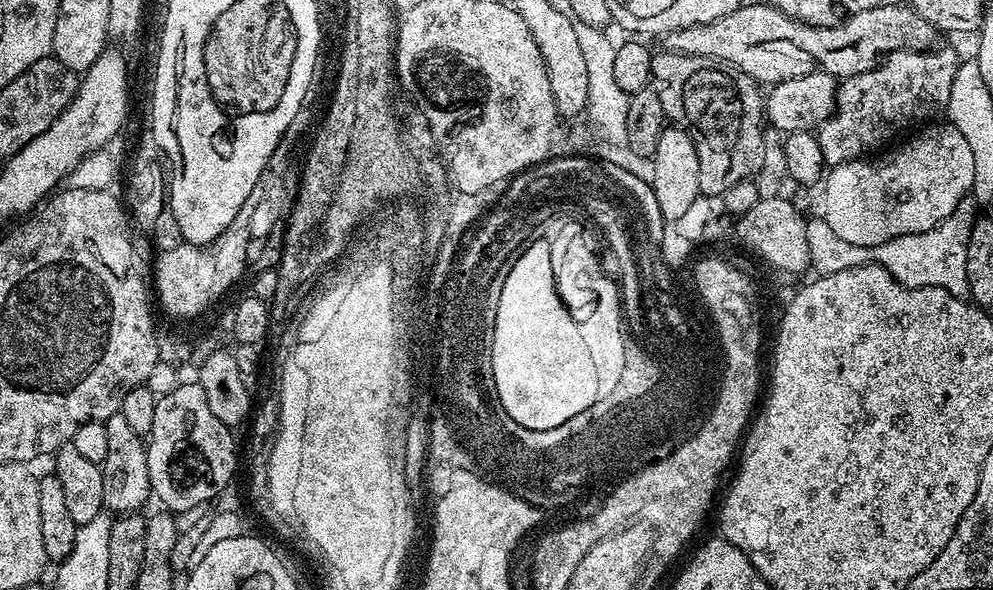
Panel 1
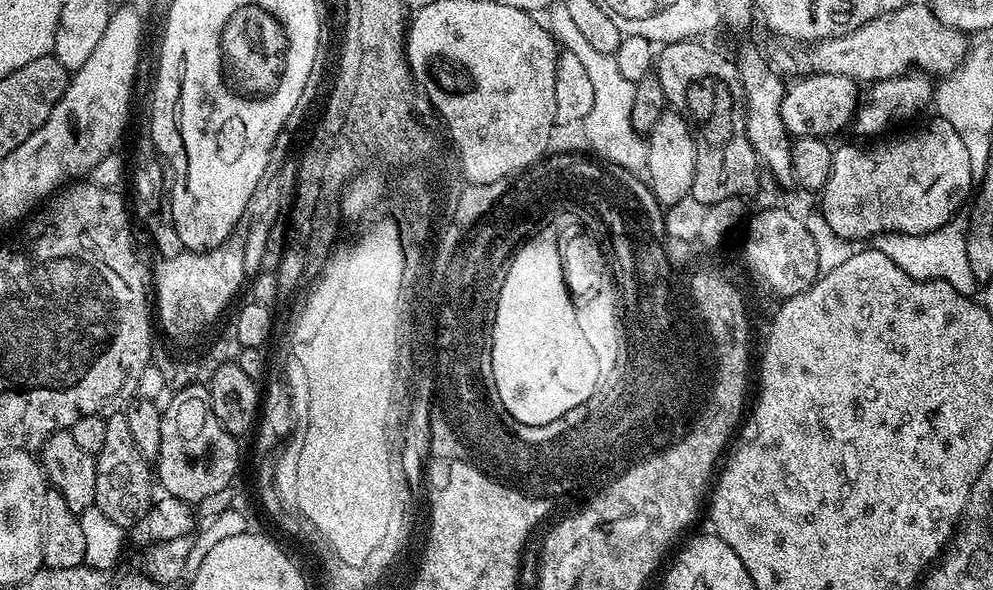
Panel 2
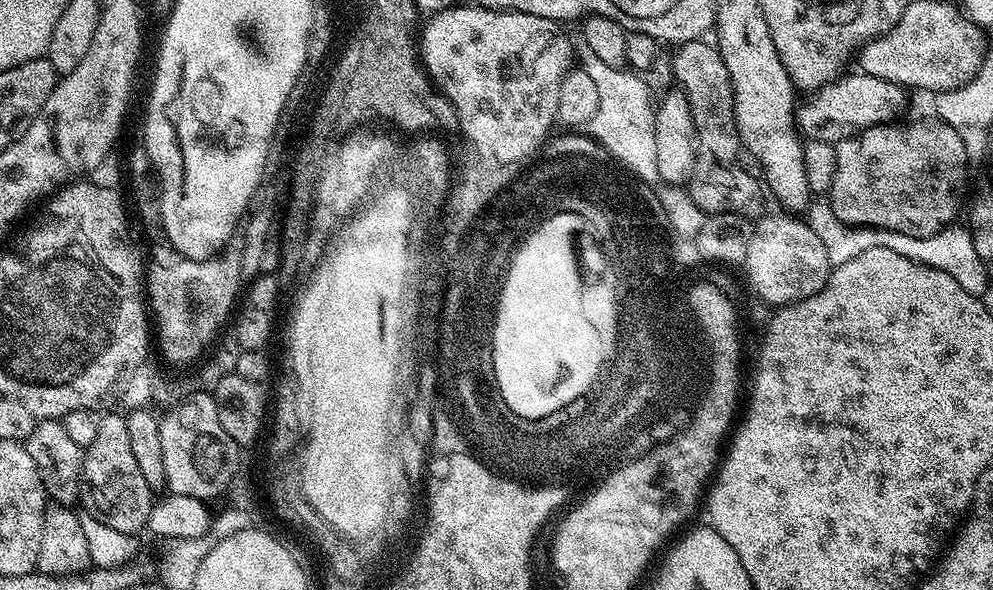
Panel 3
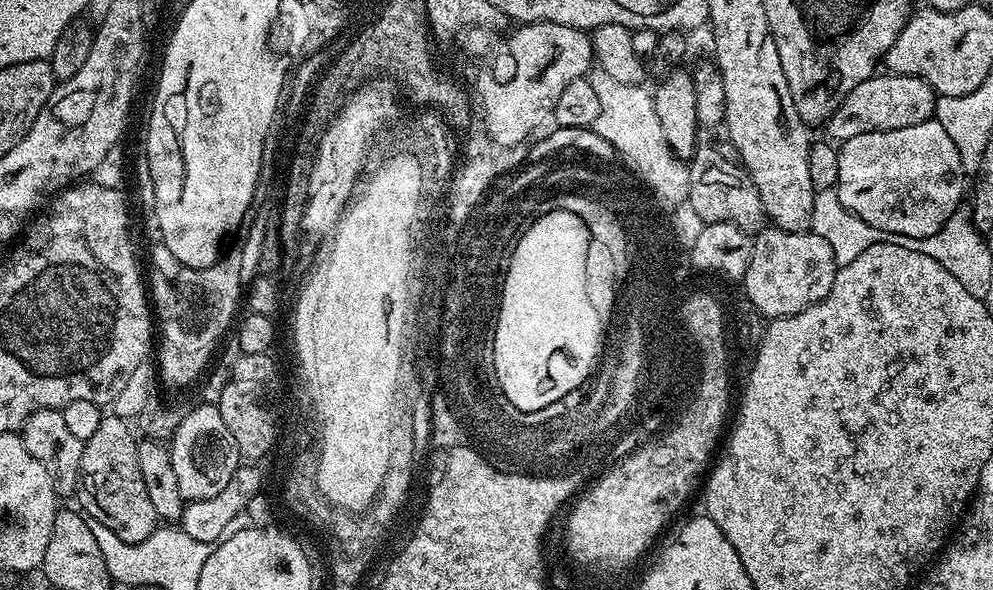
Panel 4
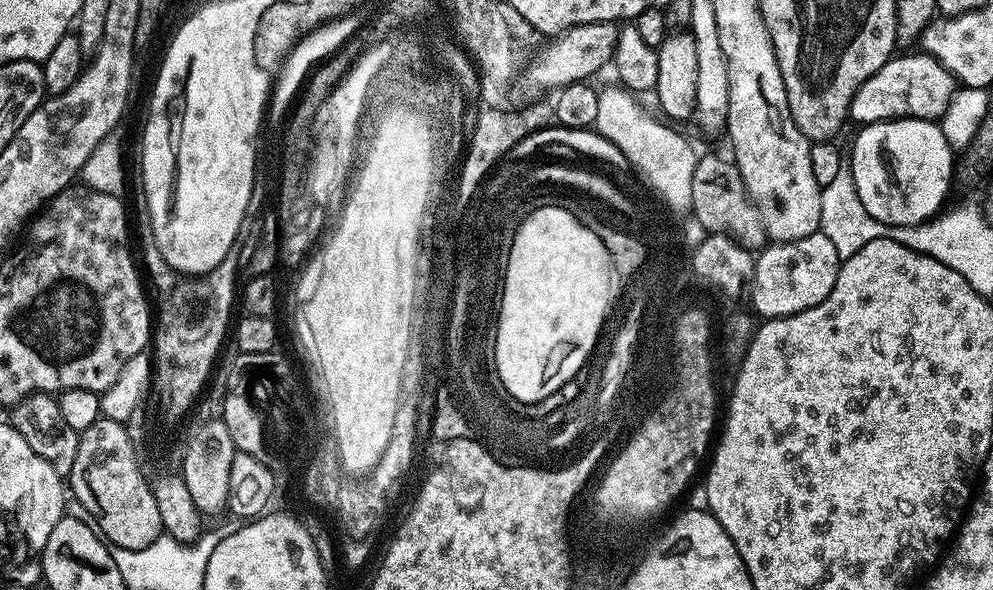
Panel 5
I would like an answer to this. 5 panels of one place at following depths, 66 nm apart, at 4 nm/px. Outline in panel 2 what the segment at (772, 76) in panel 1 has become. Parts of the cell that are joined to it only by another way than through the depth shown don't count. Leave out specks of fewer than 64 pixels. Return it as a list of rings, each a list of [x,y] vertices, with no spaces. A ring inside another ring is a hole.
[[[910,2],[897,12],[867,20],[858,30],[836,36],[833,40],[815,42],[780,42],[770,52],[770,63],[788,78],[822,74],[842,74],[857,82],[875,82],[919,70],[936,78],[953,72],[968,54],[970,40],[963,32],[940,22],[927,3]]]

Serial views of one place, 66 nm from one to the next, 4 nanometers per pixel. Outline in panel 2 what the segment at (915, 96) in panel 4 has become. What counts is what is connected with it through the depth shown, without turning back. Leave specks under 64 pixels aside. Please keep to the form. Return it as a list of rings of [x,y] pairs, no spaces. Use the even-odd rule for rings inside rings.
[[[822,74],[801,76],[795,82],[789,83],[784,89],[782,98],[782,122],[793,137],[817,136],[831,138],[835,132],[853,123],[861,99],[857,81],[846,78],[842,74]]]

